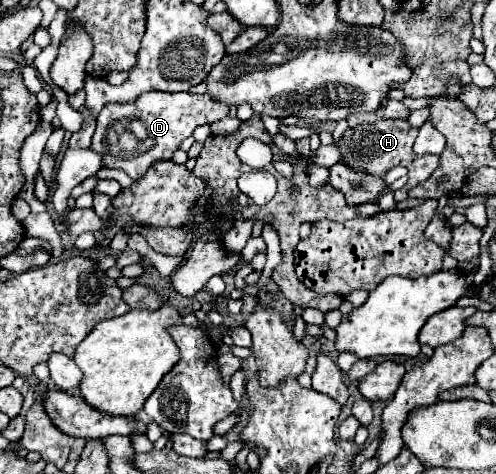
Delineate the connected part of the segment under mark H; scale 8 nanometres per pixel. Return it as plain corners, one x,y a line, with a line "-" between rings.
377,120
375,124
363,124
357,128
349,128
345,132
345,136
339,142
339,152
341,152
341,162
349,164
351,168
369,172
373,176
385,176
387,170
391,170
393,166
405,166
409,170
409,182
405,188
395,190
395,200
405,200
409,188
417,186
419,182
427,180
431,176
431,172
437,168
439,164
439,156
435,154
425,154
425,156
417,156
413,152
413,142
417,138
417,128
413,128
407,120

